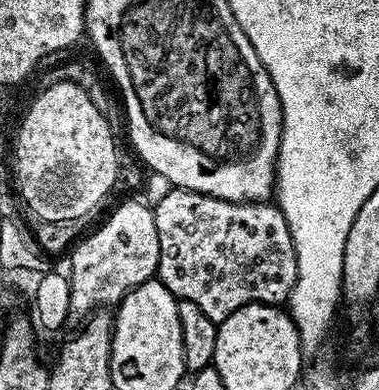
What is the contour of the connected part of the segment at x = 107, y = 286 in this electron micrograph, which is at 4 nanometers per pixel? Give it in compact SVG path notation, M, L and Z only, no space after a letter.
M129 198L126 204L121 204L109 217L105 224L101 224L93 233L77 241L68 257L69 268L67 275L71 286L71 306L69 307L69 320L75 322L88 318L98 310L108 309L110 306L120 304L121 300L135 286L154 279L157 274L159 262L159 234L155 230L155 218L150 205L137 198Z

